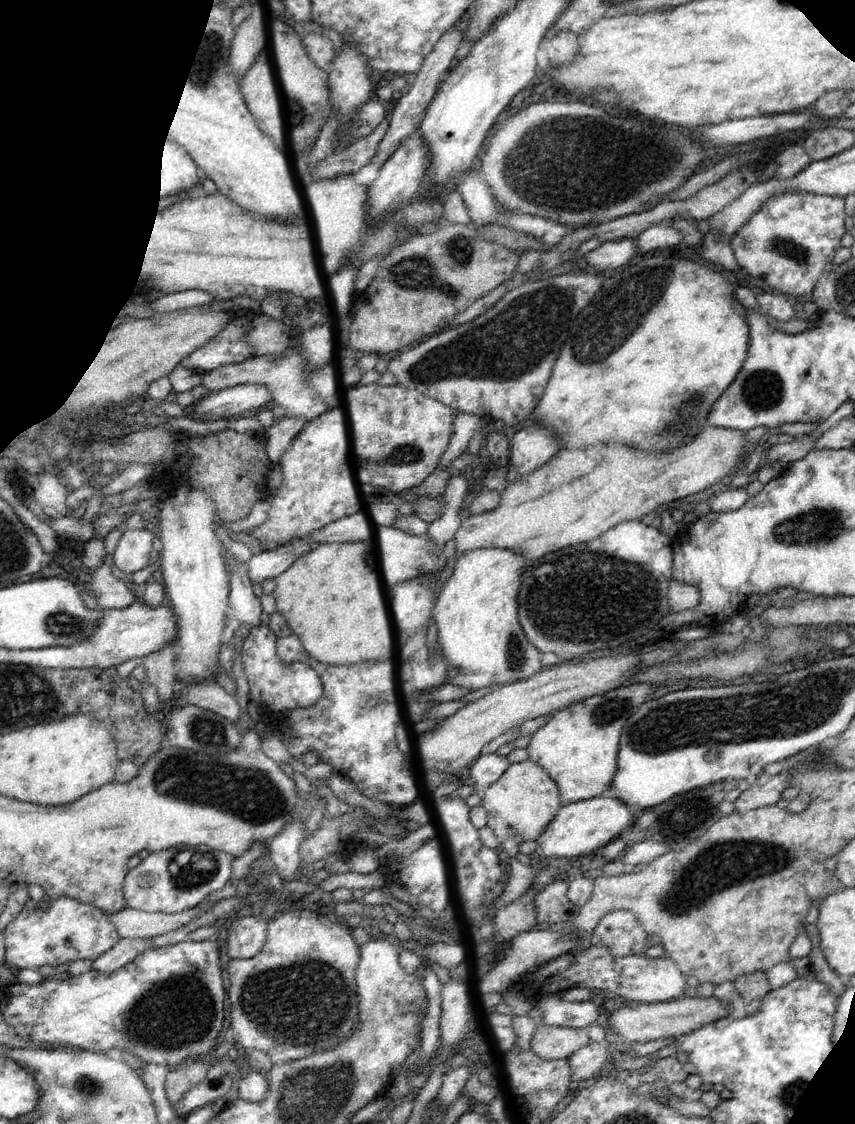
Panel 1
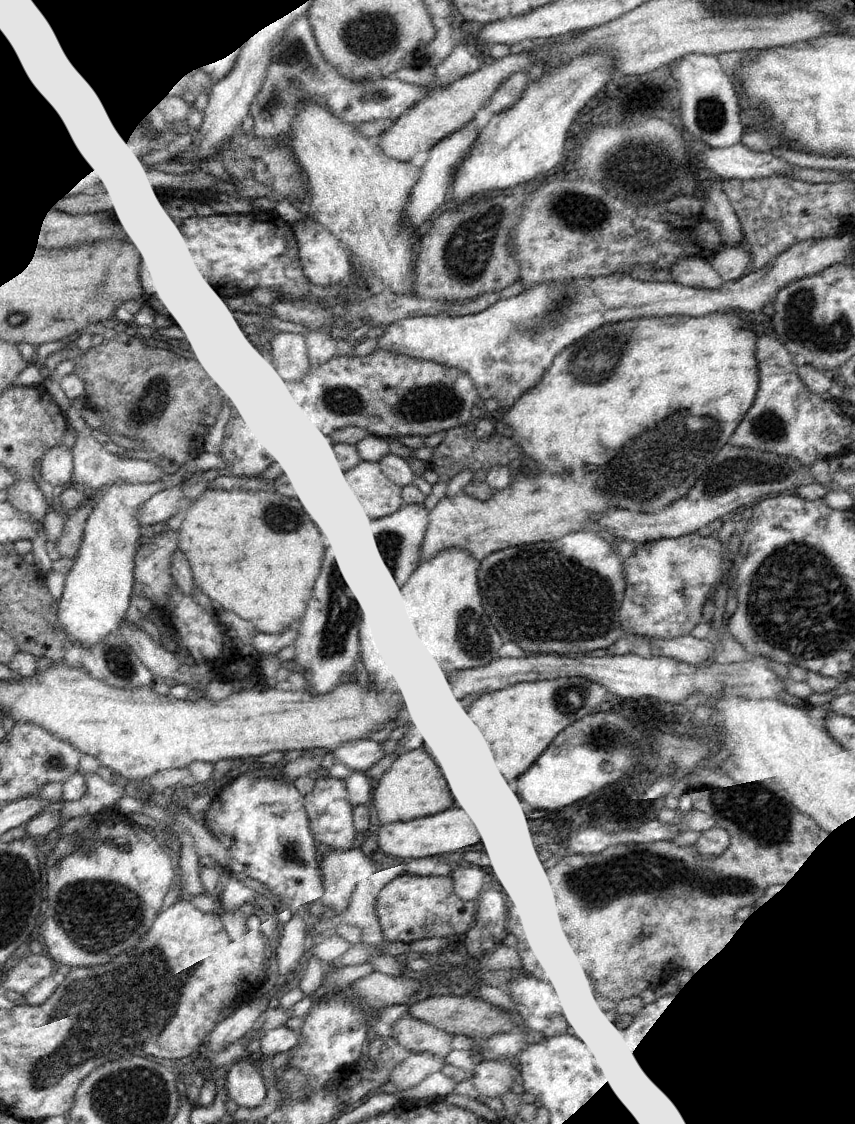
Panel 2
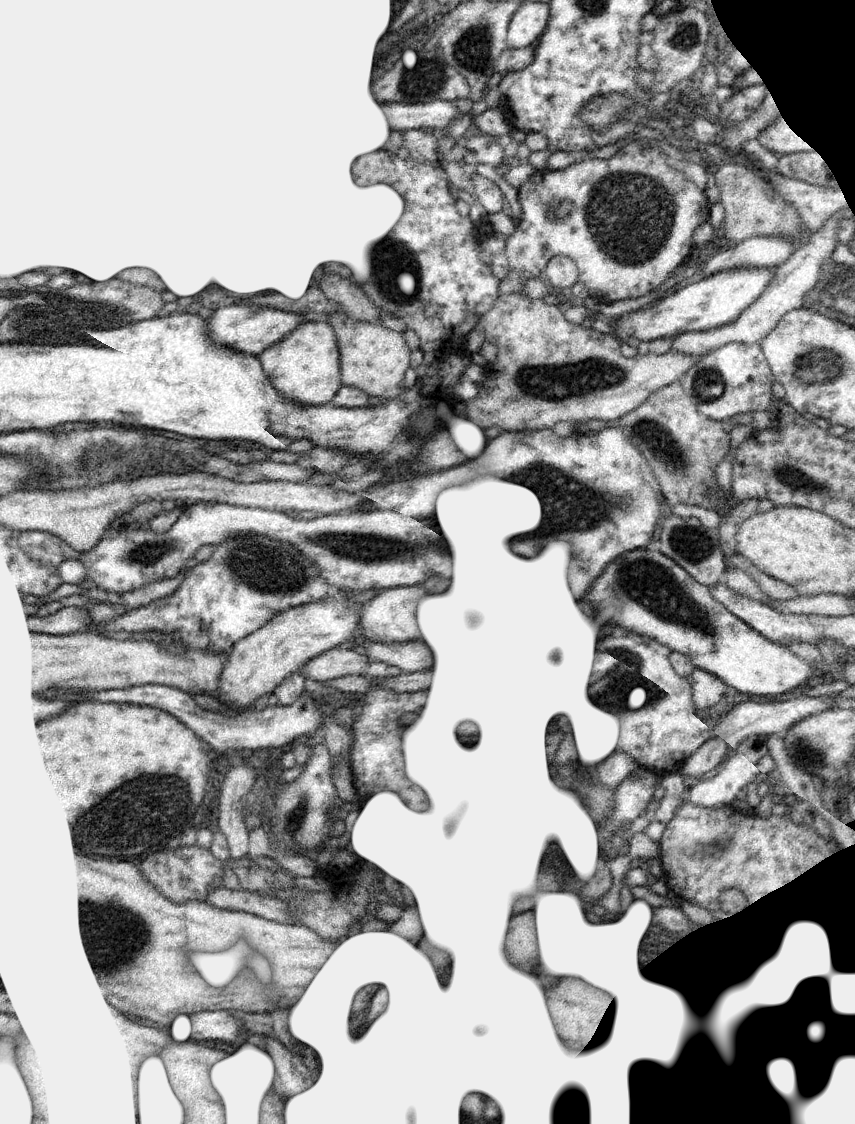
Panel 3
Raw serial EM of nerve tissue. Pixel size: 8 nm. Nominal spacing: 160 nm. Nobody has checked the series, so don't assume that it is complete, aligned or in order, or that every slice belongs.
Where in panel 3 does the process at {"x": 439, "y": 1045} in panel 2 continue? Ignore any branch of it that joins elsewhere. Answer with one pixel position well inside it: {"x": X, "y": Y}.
{"x": 421, "y": 147}

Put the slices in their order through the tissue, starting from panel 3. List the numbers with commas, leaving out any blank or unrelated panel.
3, 1, 2

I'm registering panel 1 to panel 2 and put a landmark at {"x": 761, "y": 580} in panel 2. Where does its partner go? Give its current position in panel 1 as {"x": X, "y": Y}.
{"x": 797, "y": 531}

